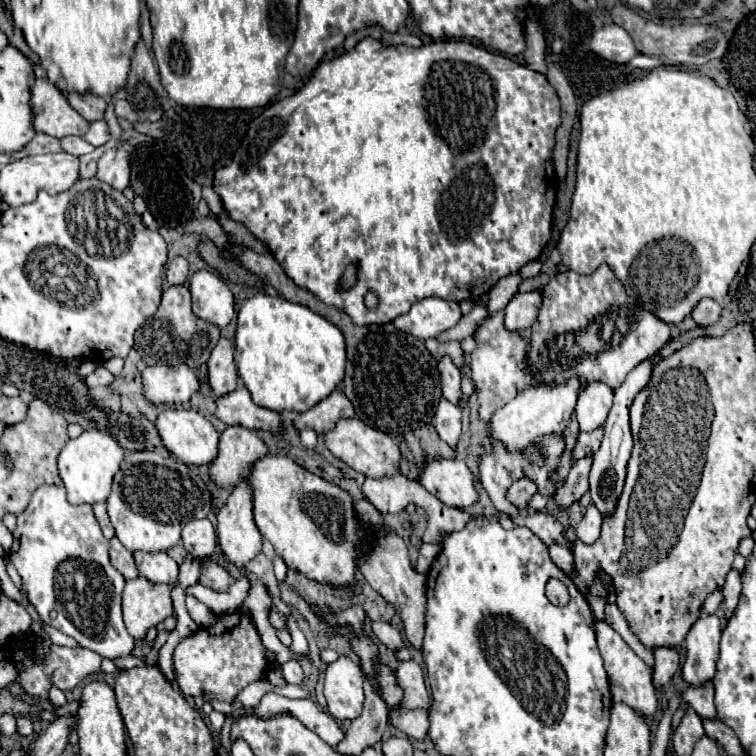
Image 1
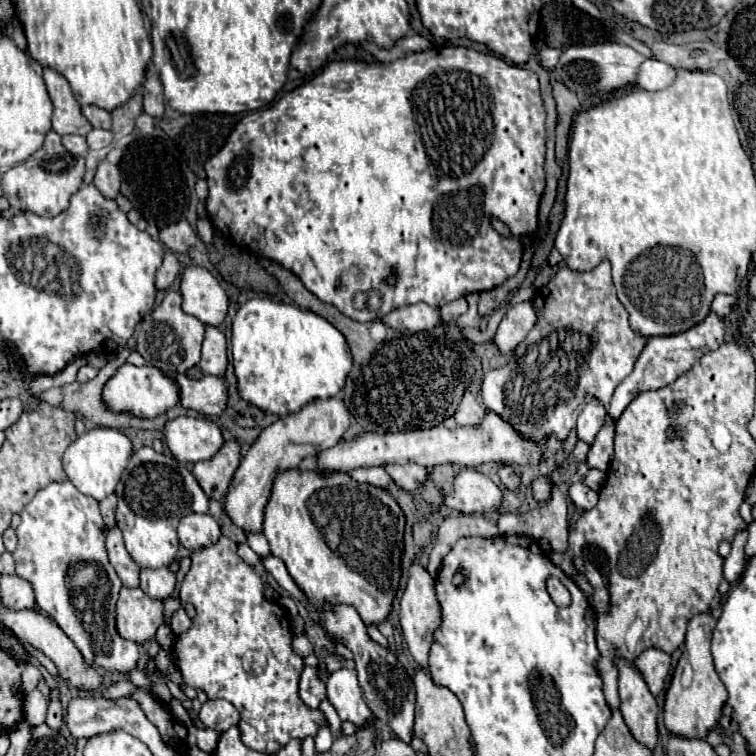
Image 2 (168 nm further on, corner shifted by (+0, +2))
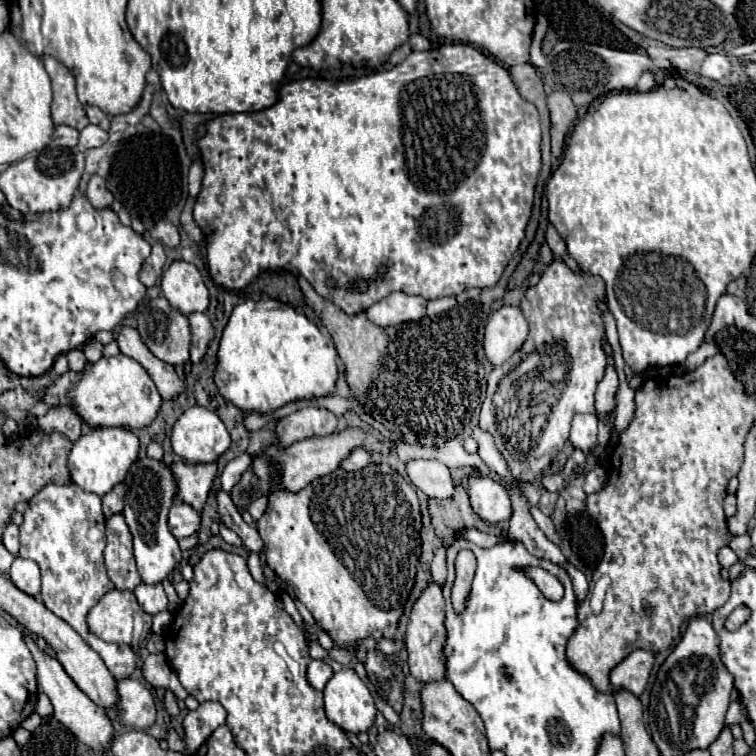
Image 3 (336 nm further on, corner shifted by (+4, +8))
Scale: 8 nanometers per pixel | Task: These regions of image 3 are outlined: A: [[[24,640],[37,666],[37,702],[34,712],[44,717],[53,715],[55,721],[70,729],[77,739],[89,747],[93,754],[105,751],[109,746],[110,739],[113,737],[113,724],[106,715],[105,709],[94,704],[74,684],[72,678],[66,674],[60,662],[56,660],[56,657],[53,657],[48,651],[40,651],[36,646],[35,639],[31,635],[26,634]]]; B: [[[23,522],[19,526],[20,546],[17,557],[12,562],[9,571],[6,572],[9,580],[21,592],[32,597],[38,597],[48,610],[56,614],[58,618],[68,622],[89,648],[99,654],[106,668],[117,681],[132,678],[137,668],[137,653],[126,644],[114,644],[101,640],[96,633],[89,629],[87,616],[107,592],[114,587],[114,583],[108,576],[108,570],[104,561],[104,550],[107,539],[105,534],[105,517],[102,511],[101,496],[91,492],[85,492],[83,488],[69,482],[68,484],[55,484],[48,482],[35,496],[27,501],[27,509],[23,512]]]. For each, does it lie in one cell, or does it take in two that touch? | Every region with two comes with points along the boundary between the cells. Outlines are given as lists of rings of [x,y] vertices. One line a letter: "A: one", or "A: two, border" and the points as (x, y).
A: two, border (37, 692), (41, 691), (48, 698), (53, 707), (53, 714)
B: two, border (17, 557), (31, 559), (39, 568), (40, 589), (38, 596)

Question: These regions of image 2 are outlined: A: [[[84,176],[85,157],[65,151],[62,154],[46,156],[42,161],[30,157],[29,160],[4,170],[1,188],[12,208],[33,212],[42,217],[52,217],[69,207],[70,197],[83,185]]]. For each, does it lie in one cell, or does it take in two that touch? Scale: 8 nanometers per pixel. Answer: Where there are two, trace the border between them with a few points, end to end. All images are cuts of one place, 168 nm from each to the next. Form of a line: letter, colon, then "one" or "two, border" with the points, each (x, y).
A: one

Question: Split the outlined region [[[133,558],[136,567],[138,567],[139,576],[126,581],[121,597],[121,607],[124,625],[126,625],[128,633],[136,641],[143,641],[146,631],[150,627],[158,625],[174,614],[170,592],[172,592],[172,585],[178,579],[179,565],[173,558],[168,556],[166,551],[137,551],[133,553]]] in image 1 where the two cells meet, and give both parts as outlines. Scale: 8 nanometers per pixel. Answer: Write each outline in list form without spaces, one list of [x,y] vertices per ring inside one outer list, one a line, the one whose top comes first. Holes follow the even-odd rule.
[[[166,551],[133,553],[139,576],[150,580],[152,583],[166,583],[170,586],[178,579],[179,565]]]
[[[138,576],[126,581],[121,597],[123,620],[126,629],[128,629],[128,633],[130,633],[136,641],[143,641],[146,631],[149,630],[150,627],[158,625],[174,614],[170,592],[172,592],[172,586],[169,584],[152,583],[148,579],[144,579],[144,576]]]

